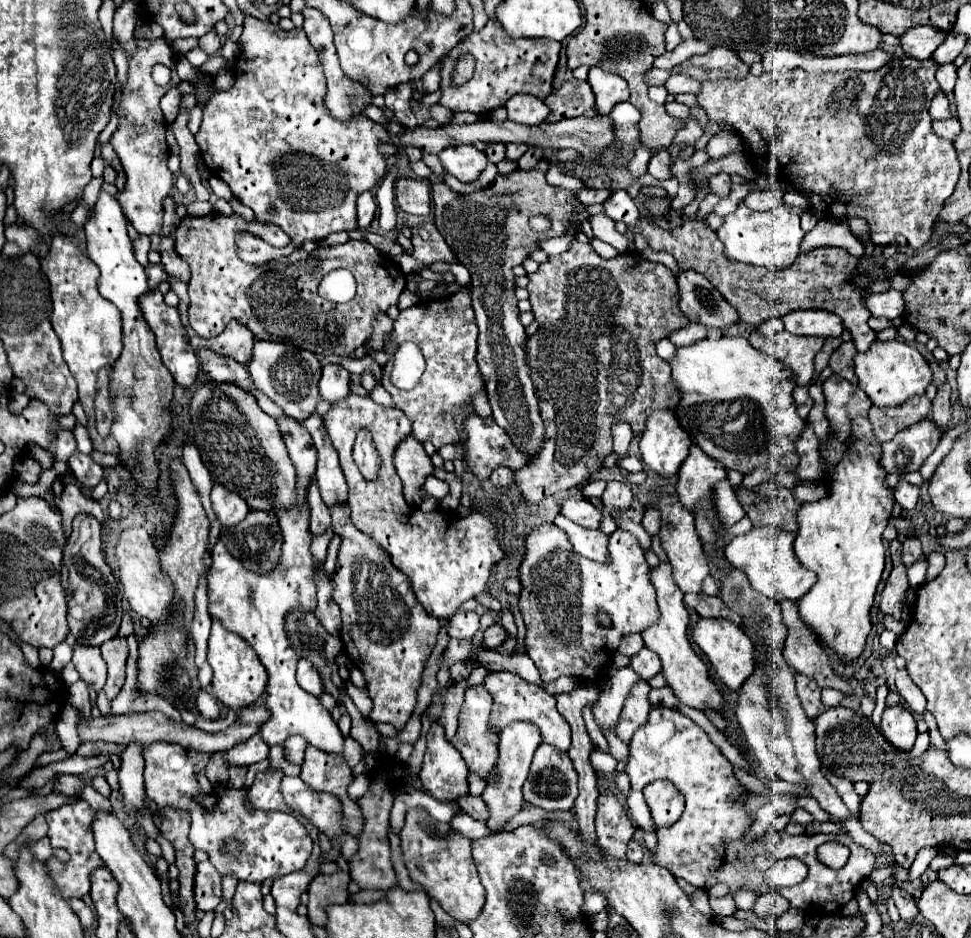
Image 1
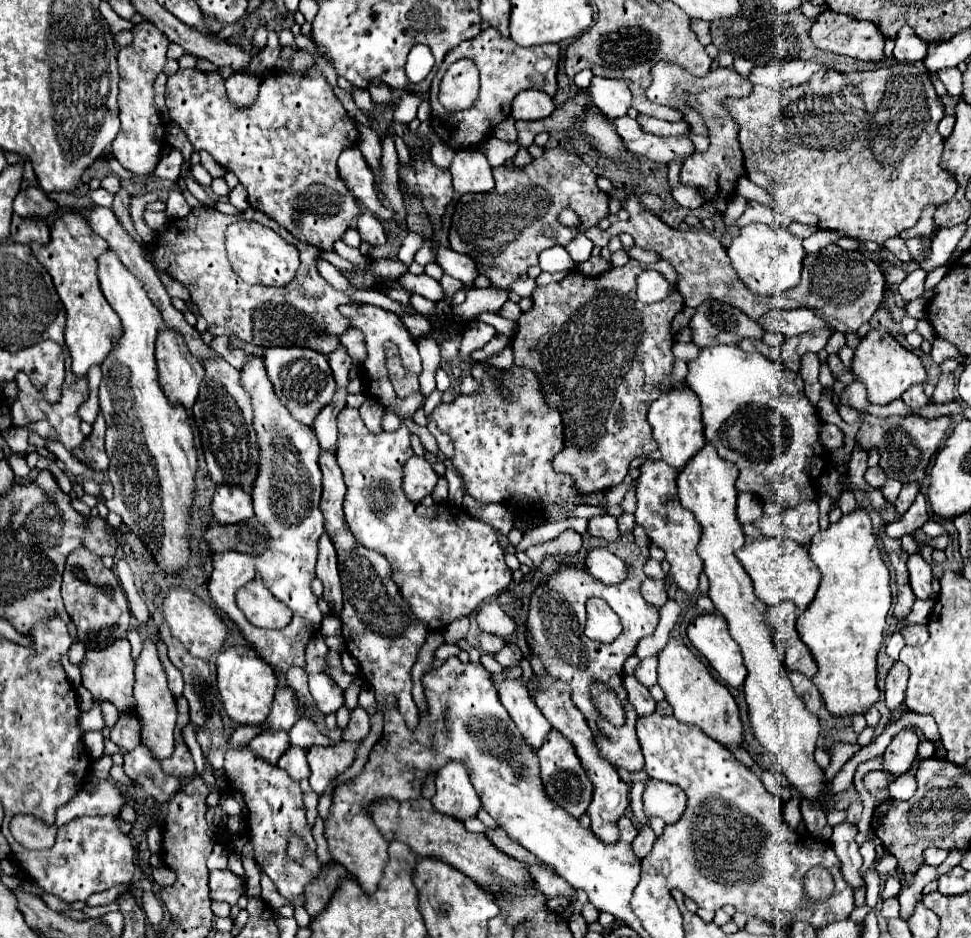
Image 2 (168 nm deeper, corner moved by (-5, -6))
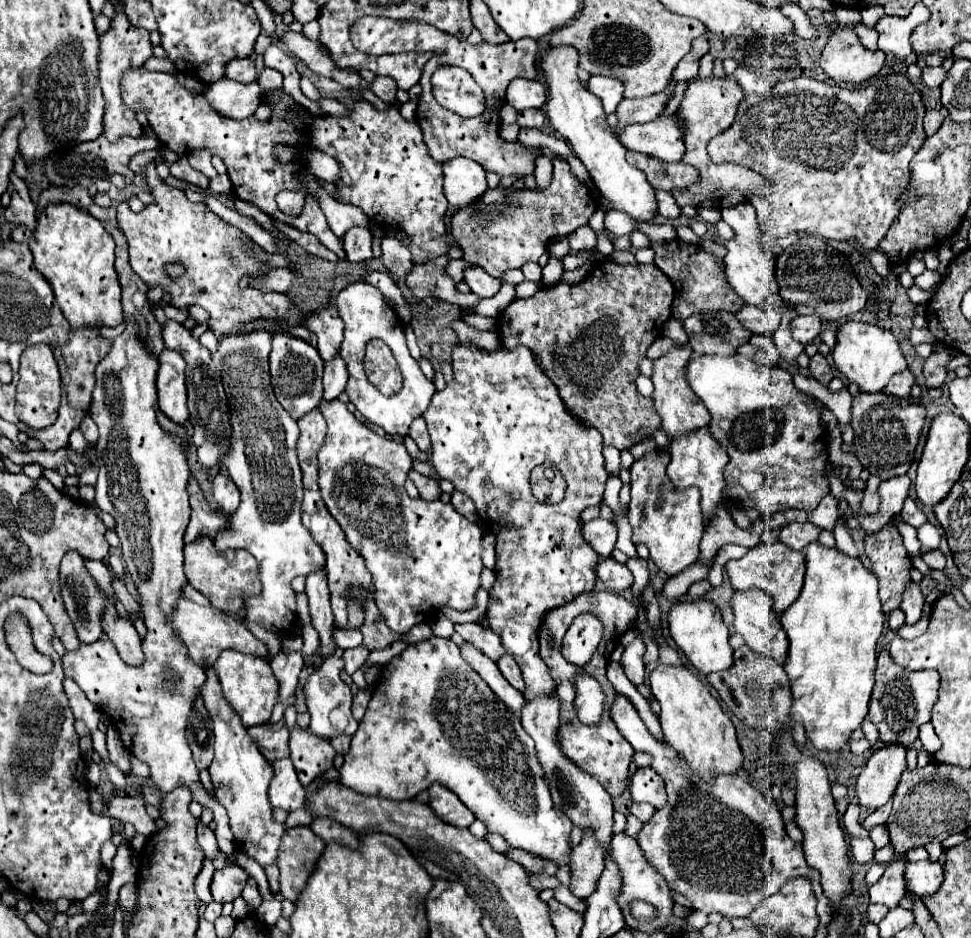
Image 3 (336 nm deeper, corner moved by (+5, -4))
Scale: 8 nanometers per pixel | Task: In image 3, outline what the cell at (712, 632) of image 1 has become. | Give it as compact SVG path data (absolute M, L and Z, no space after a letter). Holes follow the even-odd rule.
M699 599L699 601L691 601L691 603L685 601L685 603L675 605L669 613L669 631L671 631L671 637L675 639L675 643L683 649L687 659L693 663L693 667L701 675L725 671L733 665L733 649L729 645L729 629L723 623L721 613L713 603Z

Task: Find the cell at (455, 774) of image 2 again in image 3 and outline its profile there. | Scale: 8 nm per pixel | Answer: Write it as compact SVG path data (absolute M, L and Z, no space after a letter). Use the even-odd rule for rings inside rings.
M433 783L429 787L429 807L437 817L455 827L469 827L475 821L475 815L461 803L461 799L441 783Z

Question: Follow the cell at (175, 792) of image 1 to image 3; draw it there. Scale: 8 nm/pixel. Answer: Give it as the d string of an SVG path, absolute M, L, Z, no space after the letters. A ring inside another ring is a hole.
M107 599L107 603L109 603L109 609L105 609L107 615L103 617L105 633L113 641L113 645L117 647L121 659L125 663L129 663L129 665L139 667L145 661L145 655L141 651L141 637L137 635L137 631L135 631L131 621L123 621L117 615L111 599Z

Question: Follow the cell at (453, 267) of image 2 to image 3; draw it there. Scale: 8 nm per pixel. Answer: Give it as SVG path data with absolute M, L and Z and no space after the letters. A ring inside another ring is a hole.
M467 267L463 271L463 281L471 287L471 291L479 297L493 297L497 295L499 287L501 287L501 281L491 277L489 273L483 271L483 267Z

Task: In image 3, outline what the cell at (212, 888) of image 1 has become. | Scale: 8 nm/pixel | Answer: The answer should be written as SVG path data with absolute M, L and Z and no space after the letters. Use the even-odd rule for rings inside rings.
M225 865L223 869L215 871L213 881L211 881L213 899L219 901L219 903L235 901L241 895L247 877L249 875L239 865Z

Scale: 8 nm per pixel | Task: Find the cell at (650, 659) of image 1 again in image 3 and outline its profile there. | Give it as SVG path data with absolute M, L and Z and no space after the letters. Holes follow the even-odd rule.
M637 637L631 645L625 647L625 653L621 657L621 665L625 675L635 683L641 685L645 681L645 663L643 663L643 655L645 655L645 643Z

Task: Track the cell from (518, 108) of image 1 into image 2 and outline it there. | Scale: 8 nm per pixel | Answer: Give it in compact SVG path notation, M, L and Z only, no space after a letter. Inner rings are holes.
M525 89L519 93L513 101L513 119L523 119L523 121L537 121L545 119L553 113L553 97L547 93L541 93L539 89Z

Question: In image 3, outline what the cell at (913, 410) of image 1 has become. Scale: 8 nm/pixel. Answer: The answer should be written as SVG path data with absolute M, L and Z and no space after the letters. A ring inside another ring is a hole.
M903 371L903 373L893 375L893 379L887 383L885 391L893 393L893 395L897 395L897 397L909 397L913 383L915 383L913 373L911 373L911 371Z

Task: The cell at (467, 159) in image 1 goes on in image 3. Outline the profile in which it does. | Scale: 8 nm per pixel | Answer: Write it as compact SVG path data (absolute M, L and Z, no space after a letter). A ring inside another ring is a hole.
M453 157L443 163L443 175L445 175L445 197L449 205L465 207L465 203L477 199L477 195L485 193L487 189L487 177L485 169L467 157Z

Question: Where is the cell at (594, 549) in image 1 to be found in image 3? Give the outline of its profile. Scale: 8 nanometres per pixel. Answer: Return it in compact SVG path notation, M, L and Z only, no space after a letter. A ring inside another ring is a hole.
M605 559L597 565L597 577L603 581L605 589L609 591L625 591L633 585L633 575L631 571L623 565L623 563L617 563L615 559Z

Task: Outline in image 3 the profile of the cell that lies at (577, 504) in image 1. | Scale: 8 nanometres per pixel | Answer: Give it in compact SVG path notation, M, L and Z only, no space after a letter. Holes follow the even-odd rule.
M601 517L593 519L593 521L587 521L583 525L583 539L603 557L609 557L613 547L615 547L615 541L617 541L617 529L611 521L605 521Z

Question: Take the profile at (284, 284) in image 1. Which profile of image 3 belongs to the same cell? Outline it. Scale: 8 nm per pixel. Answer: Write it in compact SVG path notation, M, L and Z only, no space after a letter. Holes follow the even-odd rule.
M161 179L153 181L151 195L155 203L147 205L141 213L133 213L127 203L117 205L117 223L129 241L131 267L149 289L161 287L163 293L171 295L169 305L173 307L203 307L209 313L209 329L219 335L237 333L241 325L257 319L289 321L289 315L295 313L297 307L289 295L263 291L255 285L243 291L237 287L243 277L271 271L263 262L246 255L243 245L249 243L247 234L211 213L203 203L189 201L181 189ZM171 263L181 263L185 267L183 277L171 277L167 273Z

